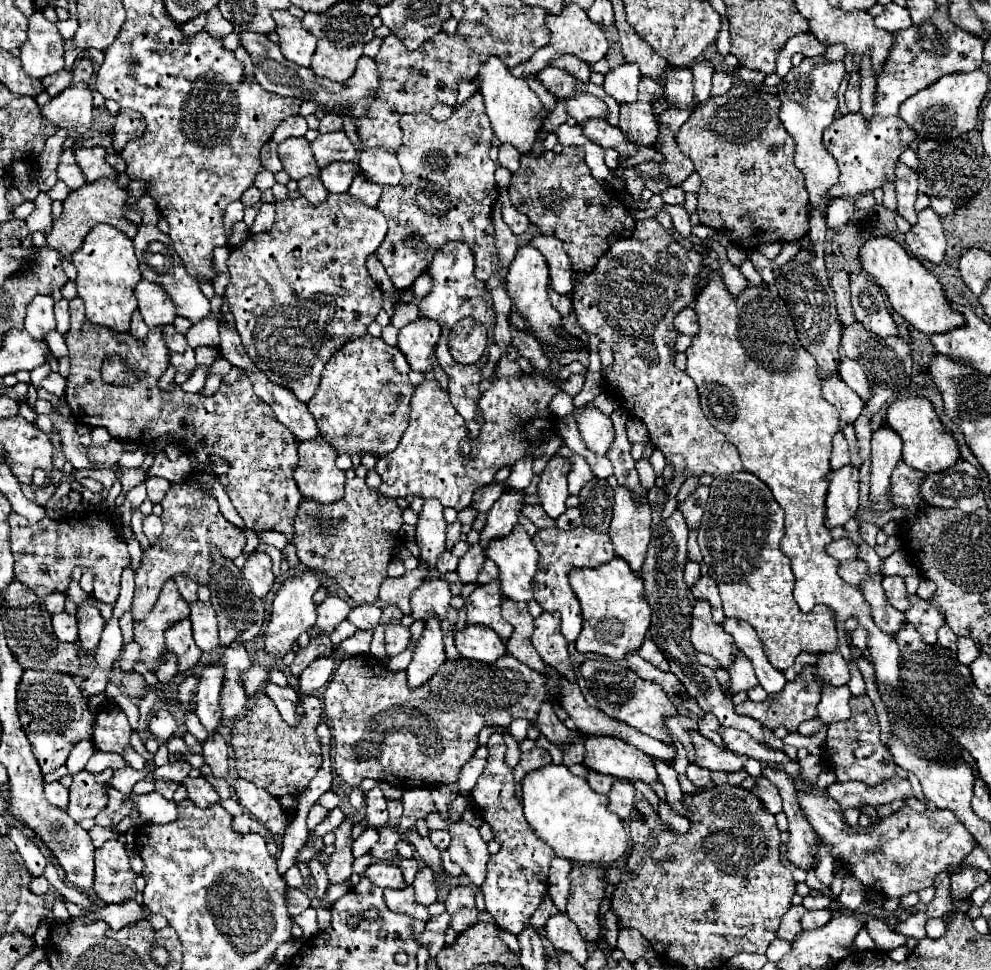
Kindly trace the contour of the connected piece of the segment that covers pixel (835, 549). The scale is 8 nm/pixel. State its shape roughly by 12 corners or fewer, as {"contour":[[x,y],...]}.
{"contour":[[849,538],[825,548],[839,562],[857,560],[857,546]]}

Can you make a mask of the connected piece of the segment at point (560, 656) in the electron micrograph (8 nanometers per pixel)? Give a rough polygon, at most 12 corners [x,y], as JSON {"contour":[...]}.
{"contour":[[559,614],[535,618],[533,646],[543,662],[575,682]]}

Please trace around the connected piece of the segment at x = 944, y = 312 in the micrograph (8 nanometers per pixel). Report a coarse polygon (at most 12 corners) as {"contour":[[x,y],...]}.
{"contour":[[891,238],[861,264],[895,312],[925,334],[965,326],[937,278]]}

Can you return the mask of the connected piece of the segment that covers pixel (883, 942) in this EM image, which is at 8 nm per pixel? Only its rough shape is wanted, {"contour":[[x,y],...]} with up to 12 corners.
{"contour":[[879,918],[865,928],[879,950],[905,946],[907,936],[889,930]]}

